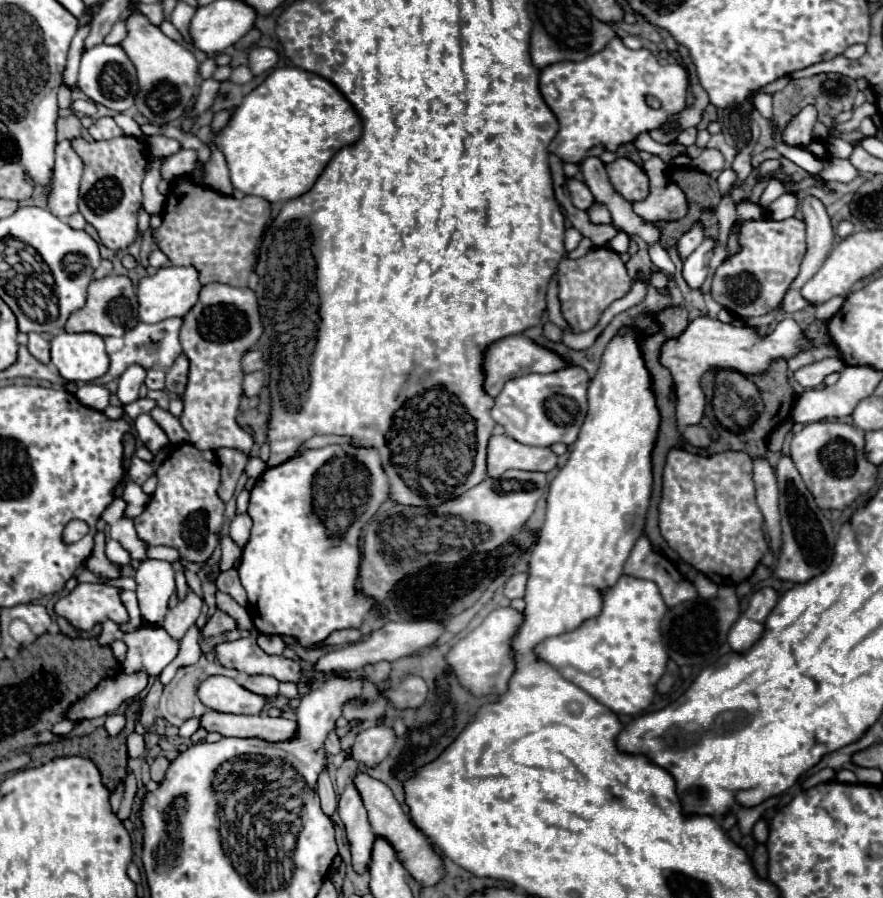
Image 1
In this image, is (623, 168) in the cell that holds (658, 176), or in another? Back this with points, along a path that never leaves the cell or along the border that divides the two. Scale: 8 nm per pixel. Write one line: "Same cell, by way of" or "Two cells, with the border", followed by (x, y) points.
Two cells, with the border (632, 204), (635, 201), (642, 201), (643, 199), (646, 199), (649, 196), (649, 179), (642, 167)

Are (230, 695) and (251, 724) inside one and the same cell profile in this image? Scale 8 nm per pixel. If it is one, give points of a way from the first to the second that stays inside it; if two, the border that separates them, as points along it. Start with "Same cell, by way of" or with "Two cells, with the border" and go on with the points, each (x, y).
Two cells, with the border (208, 710), (220, 711), (221, 713), (243, 715), (254, 715), (261, 714), (262, 712), (264, 712)

